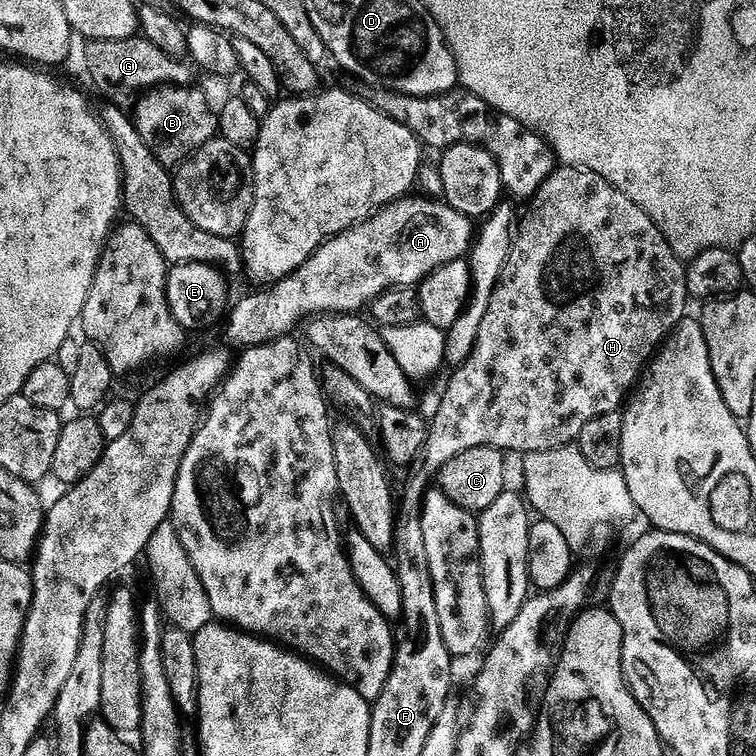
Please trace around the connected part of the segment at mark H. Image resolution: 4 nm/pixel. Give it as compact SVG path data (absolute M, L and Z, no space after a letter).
M567 166L557 167L547 181L537 190L534 199L531 201L532 213L528 216L528 225L524 229L515 233L512 241L512 253L508 255L508 265L504 268L503 274L500 276L500 282L496 285L496 289L492 292L492 297L488 303L486 310L486 318L482 318L482 326L478 330L478 342L474 346L474 350L470 354L470 358L462 367L455 369L448 380L448 385L444 388L444 393L440 396L440 405L436 408L432 420L430 416L430 425L428 427L428 437L424 443L424 451L422 459L419 461L417 472L412 472L410 479L416 484L430 484L440 475L440 471L450 463L454 458L458 458L458 454L462 454L466 450L474 450L475 448L498 448L505 454L511 452L520 452L519 454L527 454L529 452L541 452L542 450L558 450L559 448L567 448L577 443L584 435L584 428L590 422L599 420L601 416L610 414L611 412L620 412L625 407L626 401L633 395L634 389L637 387L638 381L641 379L642 373L645 371L646 365L655 357L658 349L663 345L664 341L671 336L673 330L682 323L689 315L688 304L690 305L690 297L688 295L688 270L682 257L672 249L672 243L668 241L664 231L652 220L648 210L642 206L638 206L634 202L630 202L630 198L626 198L626 194L622 194L622 190L618 190L610 182L606 182L606 178L602 178L593 172L586 172L582 168L569 168Z

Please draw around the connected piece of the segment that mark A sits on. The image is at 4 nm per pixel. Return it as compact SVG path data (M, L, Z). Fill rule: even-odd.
M405 198L402 200L396 200L392 204L389 204L387 208L382 211L377 212L372 219L365 222L365 224L359 224L354 228L344 228L333 240L327 240L321 248L313 254L310 259L308 259L305 264L298 269L298 271L293 272L291 276L287 276L285 280L273 283L271 285L272 292L260 292L257 296L248 296L242 299L236 306L235 304L231 307L229 311L227 320L228 328L226 330L229 338L242 344L244 348L256 347L262 345L265 342L271 342L273 340L283 340L285 338L291 337L292 332L296 327L303 325L305 321L309 318L315 318L317 316L326 316L329 314L356 314L364 308L371 305L373 302L377 301L382 295L387 292L391 292L395 289L403 288L416 288L417 286L423 284L427 276L431 276L437 268L446 266L450 262L455 260L465 259L471 253L472 245L474 243L474 228L472 232L473 221L469 217L465 216L463 212L454 210L451 205L445 202L441 202L439 199L436 200L412 200L413 198Z

